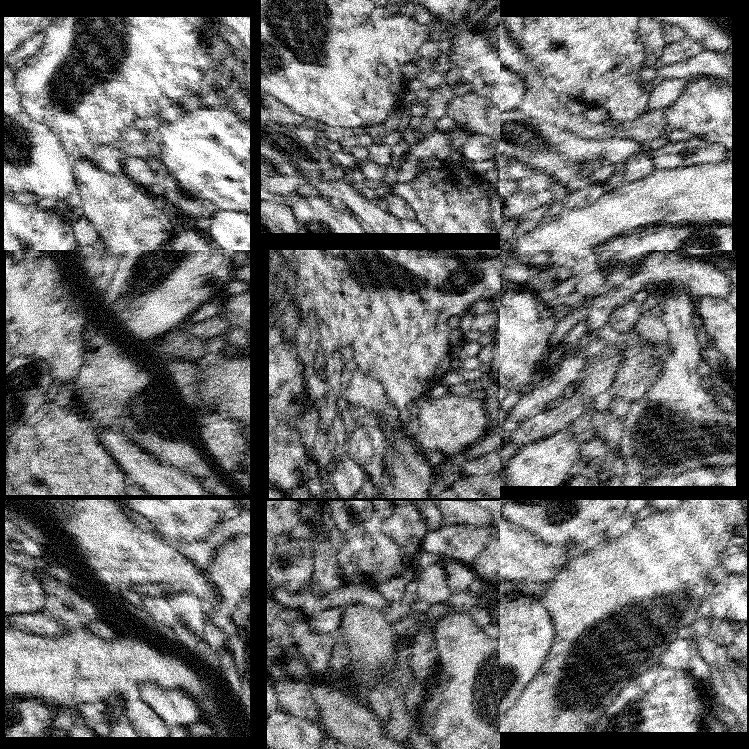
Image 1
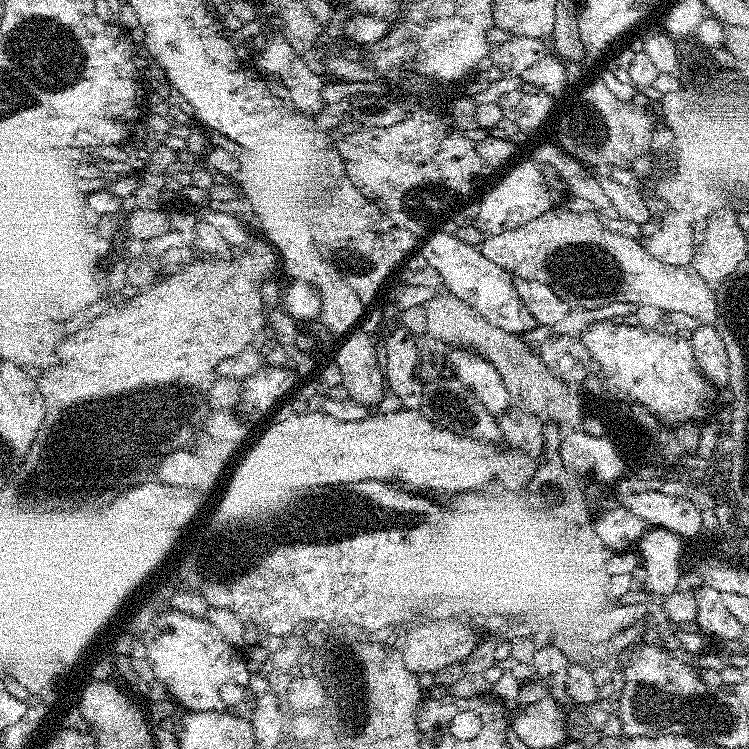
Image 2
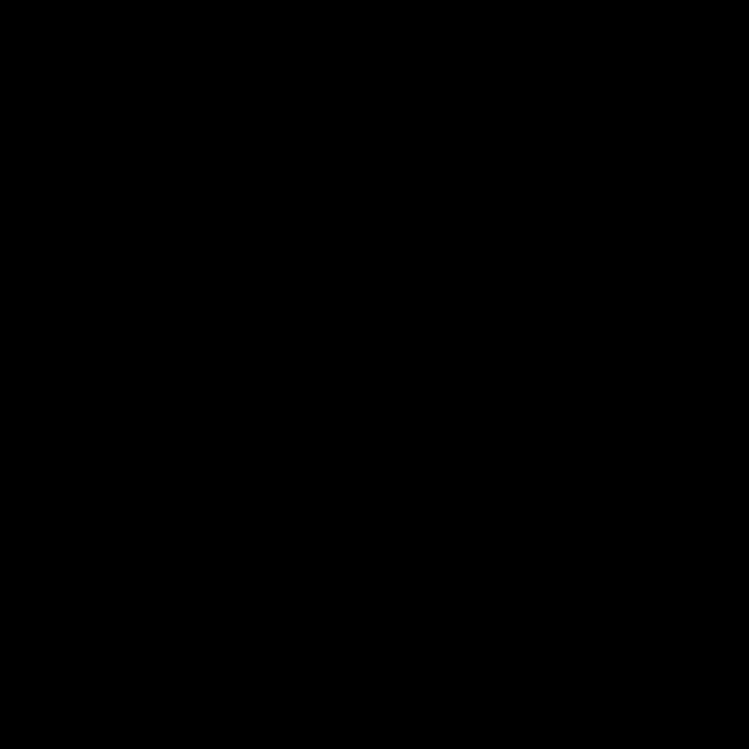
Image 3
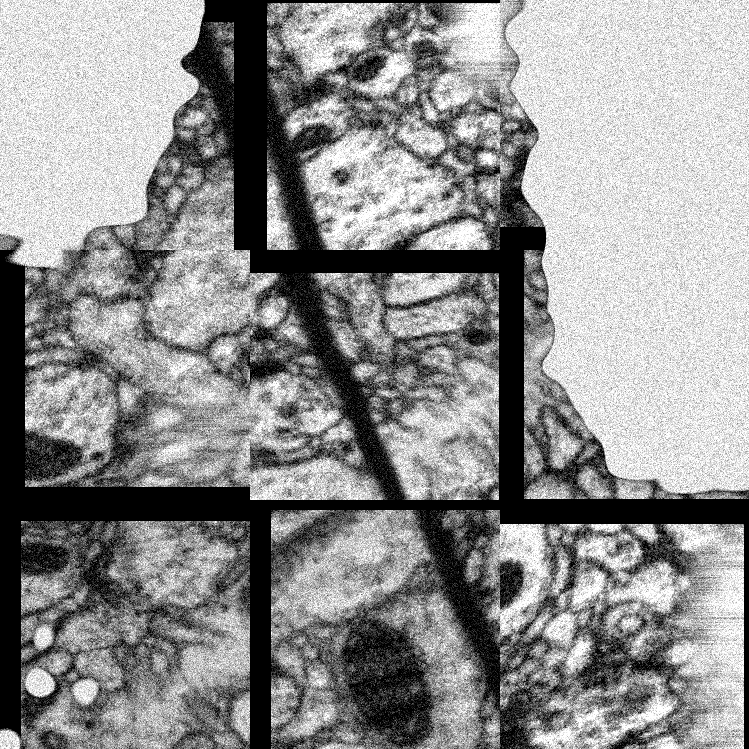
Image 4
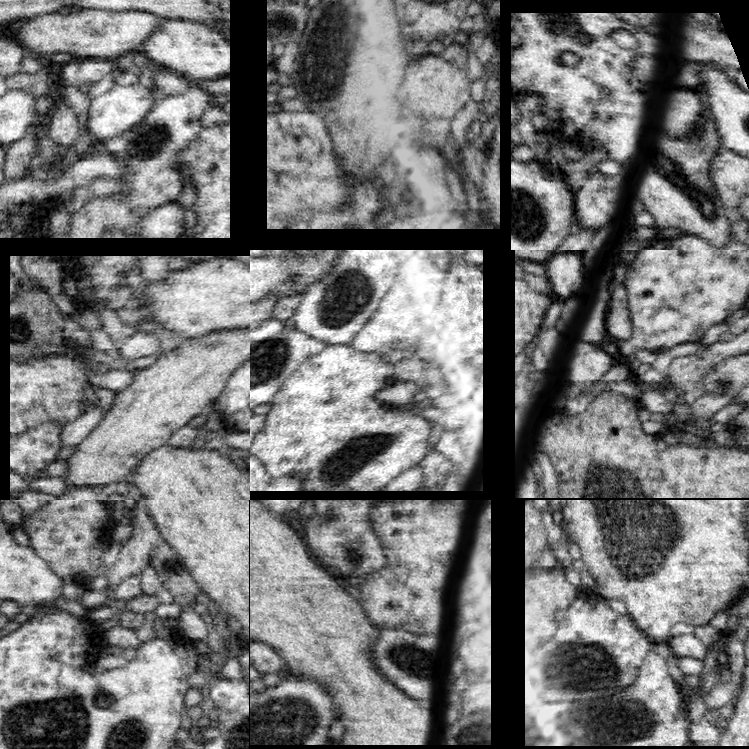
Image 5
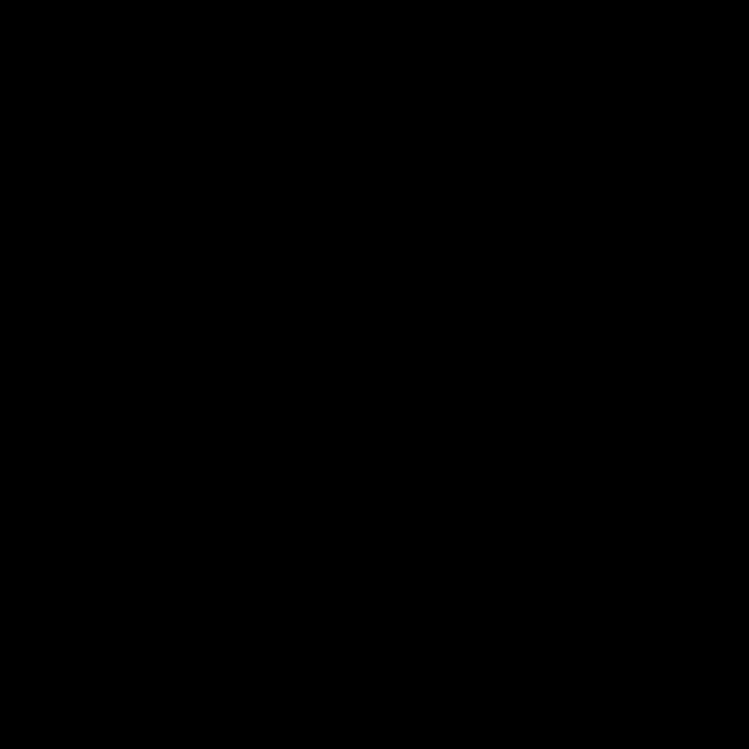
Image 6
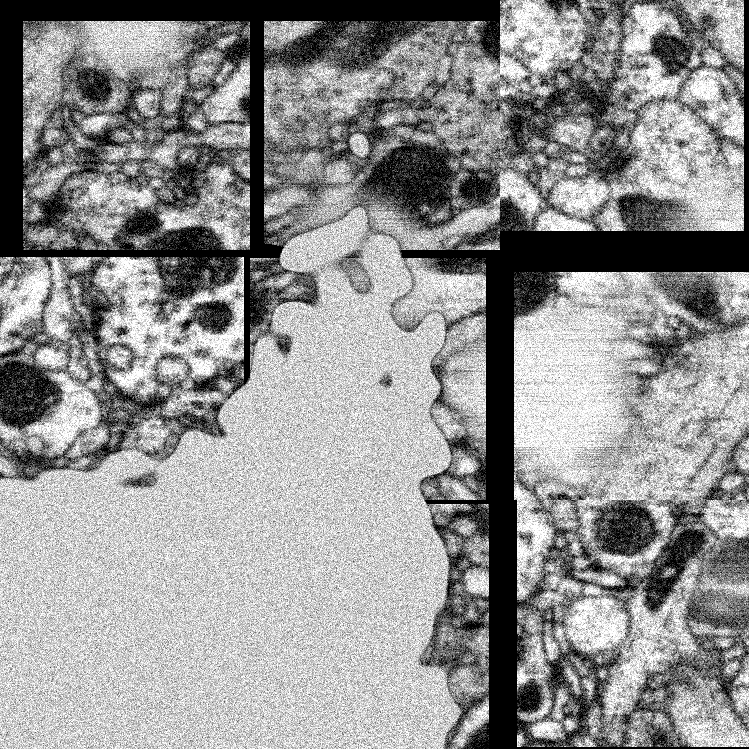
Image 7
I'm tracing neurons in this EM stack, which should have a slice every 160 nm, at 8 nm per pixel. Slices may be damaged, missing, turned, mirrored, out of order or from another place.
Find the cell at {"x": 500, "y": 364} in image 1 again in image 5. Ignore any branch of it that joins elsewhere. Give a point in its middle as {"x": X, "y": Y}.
{"x": 531, "y": 210}

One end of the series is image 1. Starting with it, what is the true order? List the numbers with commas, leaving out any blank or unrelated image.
1, 2, 4, 5, 7

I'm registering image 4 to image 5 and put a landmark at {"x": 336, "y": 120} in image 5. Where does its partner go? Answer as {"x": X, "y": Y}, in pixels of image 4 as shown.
{"x": 385, "y": 601}

